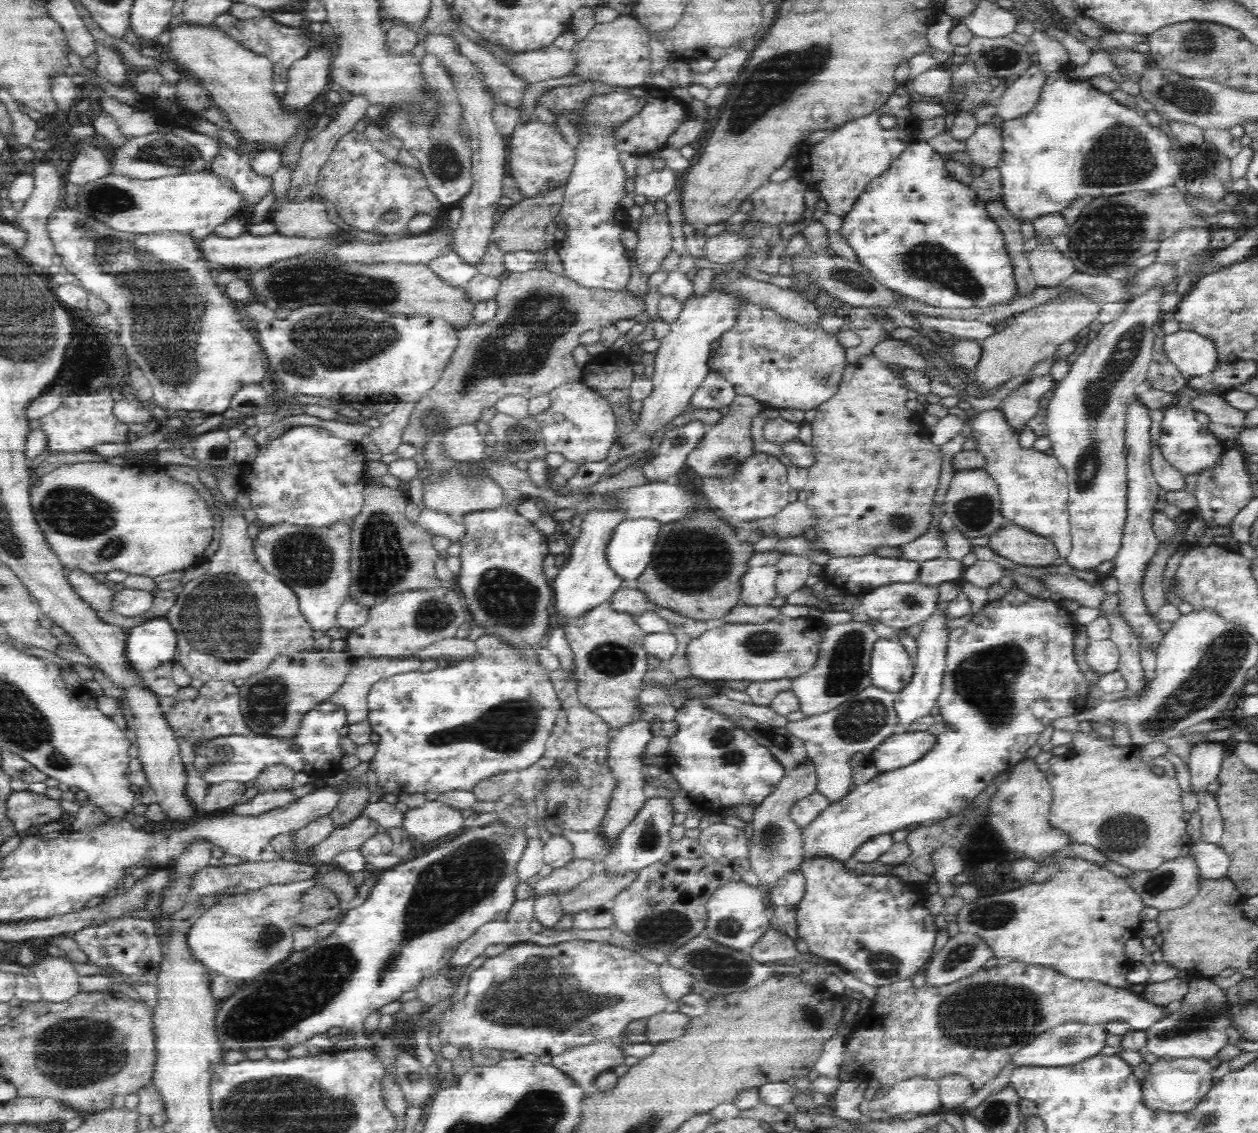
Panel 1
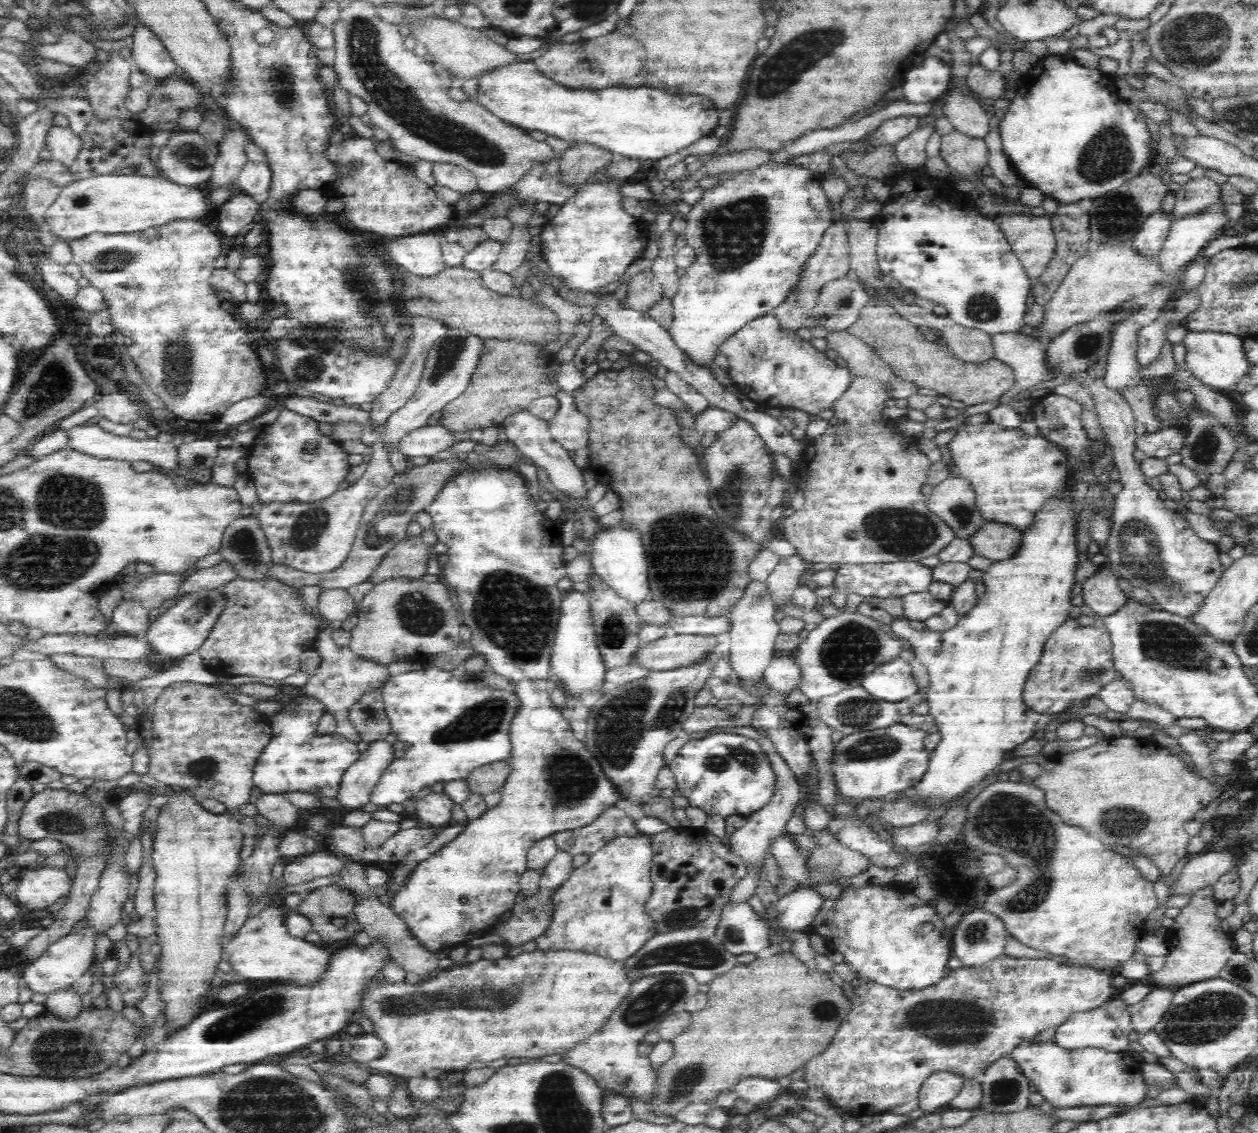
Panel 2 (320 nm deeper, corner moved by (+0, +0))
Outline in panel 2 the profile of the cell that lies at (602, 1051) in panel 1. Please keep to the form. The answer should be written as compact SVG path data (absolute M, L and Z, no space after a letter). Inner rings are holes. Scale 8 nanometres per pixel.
M656 973L632 983L628 996L620 1003L608 1018L607 1023L584 1042L567 1050L562 1056L564 1064L583 1070L591 1076L604 1091L614 1090L628 1097L628 1100L642 1100L648 1108L648 1102L657 1077L648 1058L639 1055L639 1044L644 1036L655 1030L658 1023L671 1014L682 1012L686 1008L688 999L696 996L697 980L688 973Z

